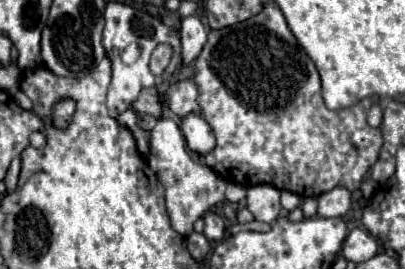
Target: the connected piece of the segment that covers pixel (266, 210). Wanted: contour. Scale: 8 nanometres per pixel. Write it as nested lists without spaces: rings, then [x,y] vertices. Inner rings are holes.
[[[258,184],[248,190],[248,210],[260,222],[274,222],[280,214],[280,190],[270,184]]]

